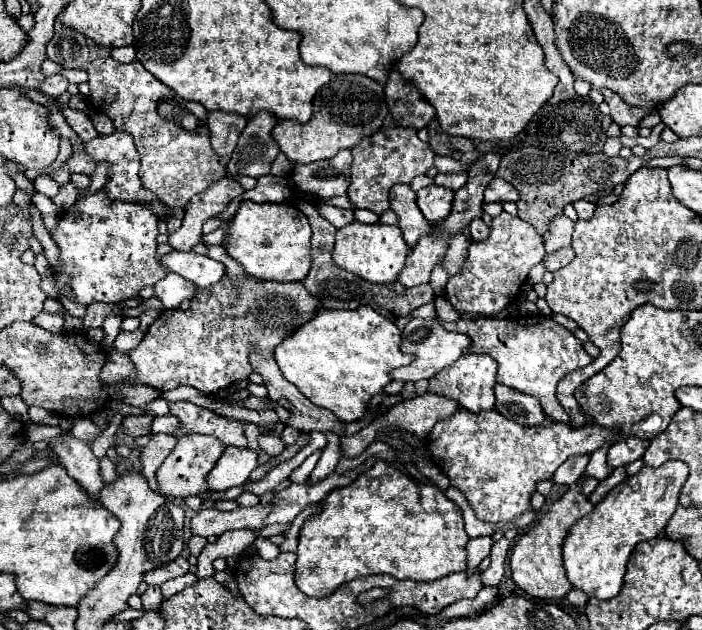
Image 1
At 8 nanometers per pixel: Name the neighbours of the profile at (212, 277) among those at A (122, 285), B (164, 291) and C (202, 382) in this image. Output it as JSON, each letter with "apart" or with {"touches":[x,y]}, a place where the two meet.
{"A":{"touches":[163,266]},"B":{"touches":[183,278]},"C":{"touches":[213,284]}}

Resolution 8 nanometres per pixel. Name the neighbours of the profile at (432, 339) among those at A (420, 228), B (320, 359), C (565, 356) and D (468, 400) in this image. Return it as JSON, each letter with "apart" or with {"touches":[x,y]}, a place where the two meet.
{"A":"apart","B":{"touches":[405,353]},"C":{"touches":[458,332]},"D":{"touches":[447,367]}}

